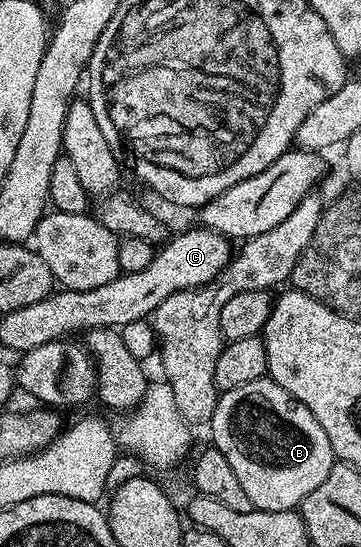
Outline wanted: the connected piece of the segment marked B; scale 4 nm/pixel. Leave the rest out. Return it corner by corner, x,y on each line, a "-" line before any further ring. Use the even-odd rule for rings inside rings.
263,377
256,381
248,381
248,385
240,385
240,389
232,389
219,394
214,416
210,418
208,430
212,438
212,446
224,453
228,465
236,472
240,486
248,492
255,509
260,511
293,511
328,477
334,468
335,458
332,445
328,441
328,433
320,429
320,421
312,417
312,413
288,389
276,385
276,381

